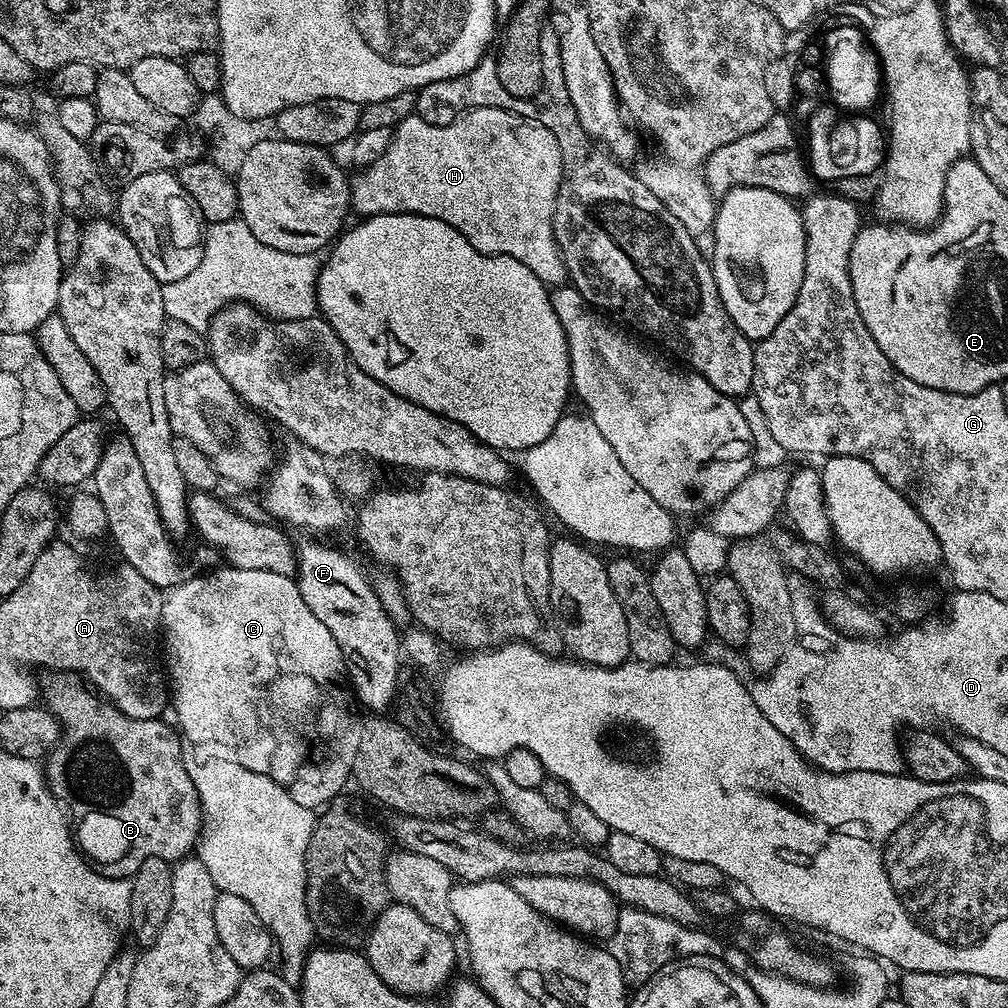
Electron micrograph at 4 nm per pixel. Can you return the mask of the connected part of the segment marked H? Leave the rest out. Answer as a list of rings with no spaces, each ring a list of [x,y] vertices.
[[[472,108],[446,126],[434,126],[422,117],[413,114],[405,118],[395,128],[390,146],[386,146],[386,154],[382,154],[382,158],[378,158],[378,162],[357,171],[355,175],[350,180],[352,186],[350,208],[355,215],[357,212],[357,217],[367,218],[370,216],[384,216],[387,212],[405,212],[415,216],[438,218],[442,222],[454,226],[454,230],[458,230],[458,234],[462,234],[462,238],[466,238],[466,242],[470,242],[470,246],[474,246],[474,250],[478,250],[483,256],[518,258],[518,262],[522,262],[522,266],[528,267],[546,286],[560,286],[568,280],[568,272],[564,268],[564,259],[560,253],[560,247],[557,246],[556,240],[552,236],[554,194],[560,189],[560,179],[564,177],[562,150],[558,150],[558,141],[555,140],[554,134],[550,134],[550,130],[546,130],[546,126],[542,126],[538,122],[527,120],[518,114],[507,112],[501,108]]]

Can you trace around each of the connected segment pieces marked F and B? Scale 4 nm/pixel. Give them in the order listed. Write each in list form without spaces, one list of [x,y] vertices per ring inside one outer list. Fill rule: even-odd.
[[[314,538],[298,540],[296,549],[299,592],[306,606],[310,606],[314,618],[334,634],[334,642],[338,642],[338,650],[342,650],[344,671],[348,673],[348,683],[355,699],[359,703],[361,700],[369,708],[369,713],[387,713],[393,707],[396,690],[402,680],[402,636],[399,631],[396,633],[397,621],[382,606],[371,579],[366,578],[346,553]]]
[[[52,672],[49,677],[49,680],[45,684],[43,681],[42,684],[42,700],[48,711],[54,713],[58,718],[61,733],[60,740],[56,743],[56,749],[46,757],[46,763],[43,765],[44,775],[48,777],[48,789],[56,795],[56,799],[67,809],[71,819],[74,821],[74,839],[79,851],[85,857],[88,858],[89,856],[97,864],[98,867],[96,868],[101,875],[117,878],[131,878],[138,870],[138,866],[142,866],[142,862],[146,862],[146,858],[162,858],[169,862],[185,859],[191,853],[188,851],[191,848],[193,851],[197,847],[206,821],[204,819],[204,810],[200,807],[198,790],[191,778],[188,777],[189,765],[187,763],[184,764],[184,752],[180,749],[180,744],[182,745],[181,733],[171,723],[168,725],[167,719],[164,718],[158,720],[135,720],[129,716],[123,716],[111,702],[89,687],[75,672]]]

